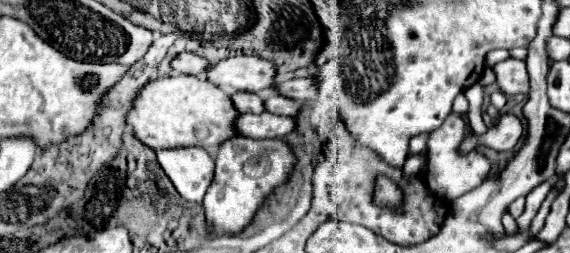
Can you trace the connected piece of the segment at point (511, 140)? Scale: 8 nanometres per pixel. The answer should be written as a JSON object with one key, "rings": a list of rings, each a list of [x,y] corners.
{"rings":[[[502,114],[498,124],[492,126],[484,136],[472,134],[466,137],[462,141],[459,151],[461,154],[466,154],[472,149],[476,149],[480,144],[486,144],[488,148],[500,150],[500,152],[512,150],[518,144],[522,132],[524,132],[524,128],[522,128],[520,118],[516,118],[514,114]]]}

